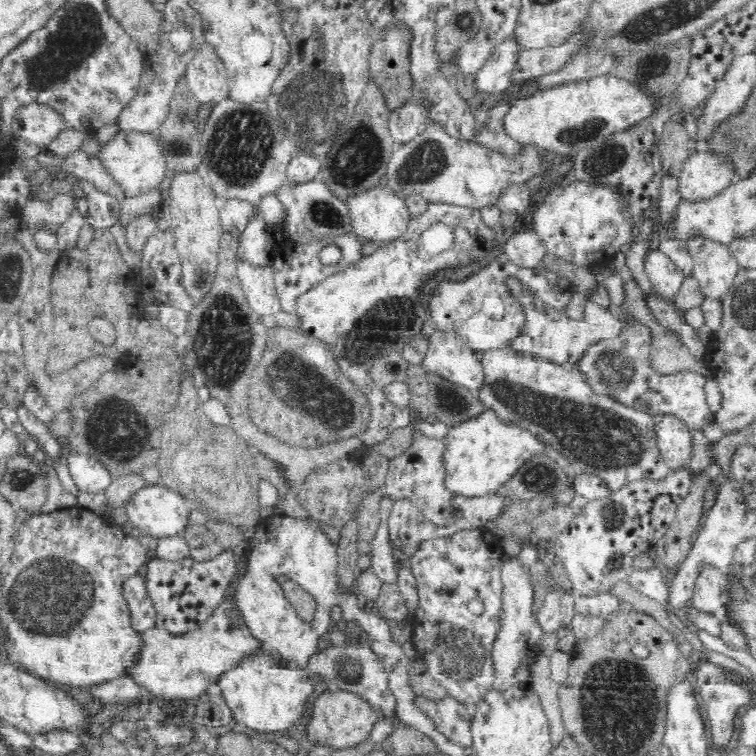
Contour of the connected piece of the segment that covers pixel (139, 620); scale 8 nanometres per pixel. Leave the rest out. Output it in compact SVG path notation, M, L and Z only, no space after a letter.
M144 574L131 577L124 586L124 595L132 612L133 625L141 634L157 626L157 611L148 591Z

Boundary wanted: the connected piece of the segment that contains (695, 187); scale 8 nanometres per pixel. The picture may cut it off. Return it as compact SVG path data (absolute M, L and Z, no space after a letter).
M708 147L696 150L678 178L682 200L705 201L716 196L738 178L736 167L727 153Z

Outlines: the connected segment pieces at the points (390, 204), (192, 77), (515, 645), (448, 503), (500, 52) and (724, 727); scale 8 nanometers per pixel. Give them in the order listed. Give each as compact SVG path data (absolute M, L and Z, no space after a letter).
M385 181L362 192L356 198L350 199L347 204L350 207L352 218L354 218L356 235L360 236L362 241L385 244L405 235L411 224L412 213L405 198L399 192L394 191Z
M206 41L187 64L185 77L190 97L201 104L226 101L228 69L212 43Z
M506 558L502 564L500 575L502 578L502 594L500 612L497 617L498 632L496 632L496 638L494 638L489 651L497 679L512 676L515 668L520 666L520 662L532 660L532 657L528 656L528 647L538 645L538 641L543 636L540 626L532 617L534 592L528 570L517 559Z
M416 430L413 434L413 442L408 449L416 452L418 458L416 460L414 458L404 460L408 468L394 468L394 464L389 460L388 474L386 475L384 488L388 488L388 492L394 498L398 498L398 496L408 498L414 506L420 509L420 512L422 512L428 522L438 527L456 524L458 516L456 516L454 497L457 494L454 493L454 489L448 487L448 481L446 481L446 476L448 476L446 459L444 459L446 440L444 438L430 438L430 442L428 442L422 436L426 436L426 434L422 434L419 430Z
M515 32L497 44L482 70L475 73L479 91L492 95L511 89L512 72L518 66L520 52L524 49Z
M699 660L697 671L697 689L704 699L704 709L708 713L711 725L711 742L713 746L722 746L725 750L732 744L734 720L738 713L751 702L751 695L742 688L738 680L734 679L728 671L713 663L712 660Z

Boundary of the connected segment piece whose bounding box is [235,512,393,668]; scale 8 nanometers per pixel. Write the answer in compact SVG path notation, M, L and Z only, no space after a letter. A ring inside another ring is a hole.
M265 513L262 524L258 526L245 554L250 564L249 574L235 587L235 594L247 626L256 638L260 638L264 642L264 647L268 647L268 650L276 650L284 659L296 659L296 662L300 663L301 668L303 668L307 656L311 655L311 652L319 645L320 638L328 633L331 620L330 611L335 605L342 609L344 620L356 622L360 620L362 624L368 626L368 628L364 626L366 642L393 642L387 619L379 613L366 612L362 599L354 589L347 589L341 584L338 572L340 562L338 562L337 546L331 543L317 526L311 525L303 519ZM276 572L286 574L288 578L292 578L296 584L300 584L312 596L312 600L316 604L312 624L300 620L294 606L284 598L278 584L272 580L272 574L276 574Z

